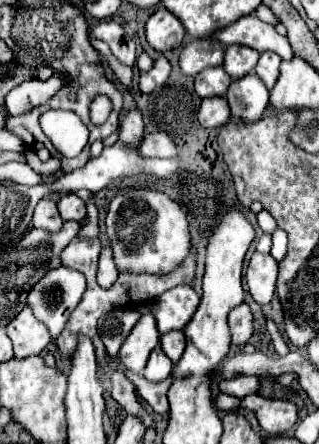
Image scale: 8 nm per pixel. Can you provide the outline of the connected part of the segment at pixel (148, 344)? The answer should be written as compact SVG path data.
M150 302L138 306L136 310L142 312L142 320L138 320L138 326L134 326L130 336L122 344L122 348L118 352L118 360L126 370L138 374L144 370L146 360L148 360L150 352L154 350L154 346L158 346L160 332L156 330Z

